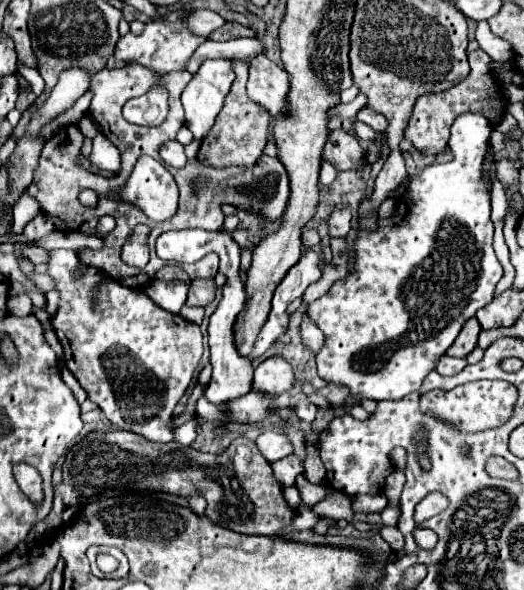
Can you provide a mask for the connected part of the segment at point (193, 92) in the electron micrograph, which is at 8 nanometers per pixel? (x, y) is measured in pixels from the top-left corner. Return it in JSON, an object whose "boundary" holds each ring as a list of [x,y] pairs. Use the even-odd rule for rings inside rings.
{"boundary":[[[207,59],[205,63],[201,63],[199,71],[193,75],[191,83],[185,87],[185,91],[181,95],[181,101],[185,107],[185,125],[193,133],[193,139],[201,141],[211,131],[211,127],[223,107],[223,99],[231,89],[233,79],[235,79],[235,73],[231,69],[229,59]]]}

